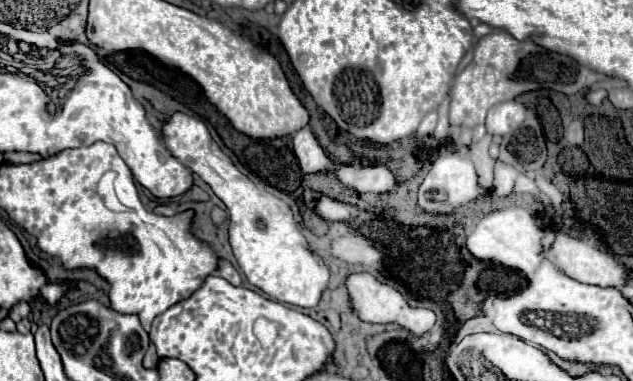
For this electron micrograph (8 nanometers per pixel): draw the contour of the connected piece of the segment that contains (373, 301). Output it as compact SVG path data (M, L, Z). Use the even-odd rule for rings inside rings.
M369 272L349 274L347 280L345 280L345 286L347 286L351 308L359 316L359 320L363 320L363 322L369 322L369 324L397 324L397 326L413 332L415 336L423 336L425 332L429 332L435 326L435 320L437 318L435 318L435 312L433 310L409 306L407 300L403 298L403 294L399 290L395 290L389 284L379 282Z

